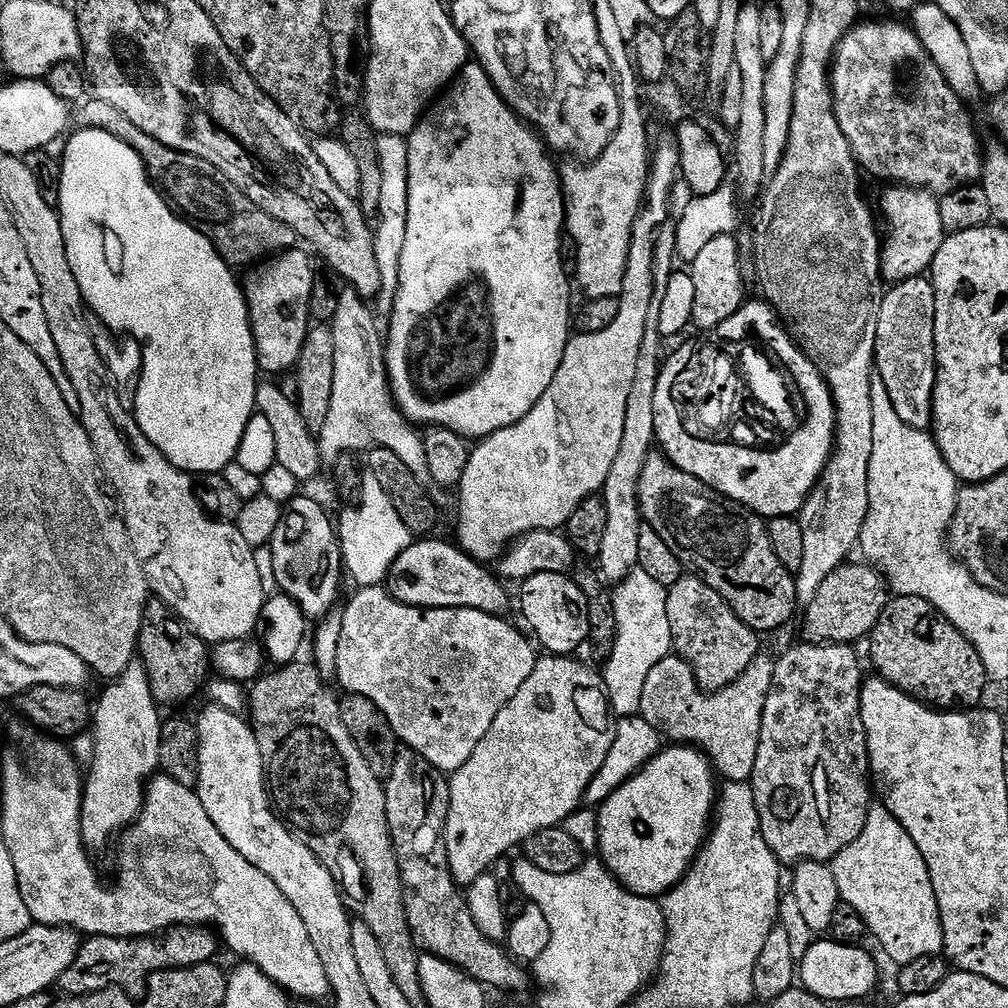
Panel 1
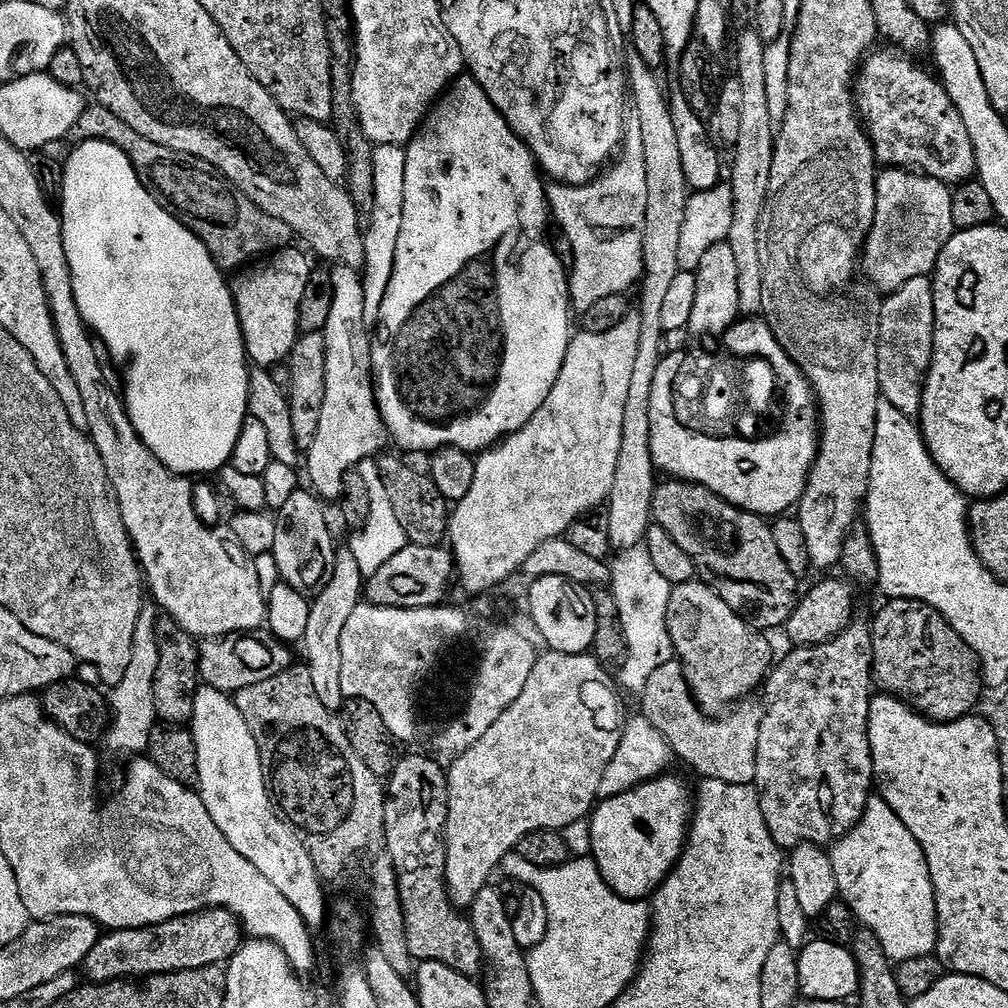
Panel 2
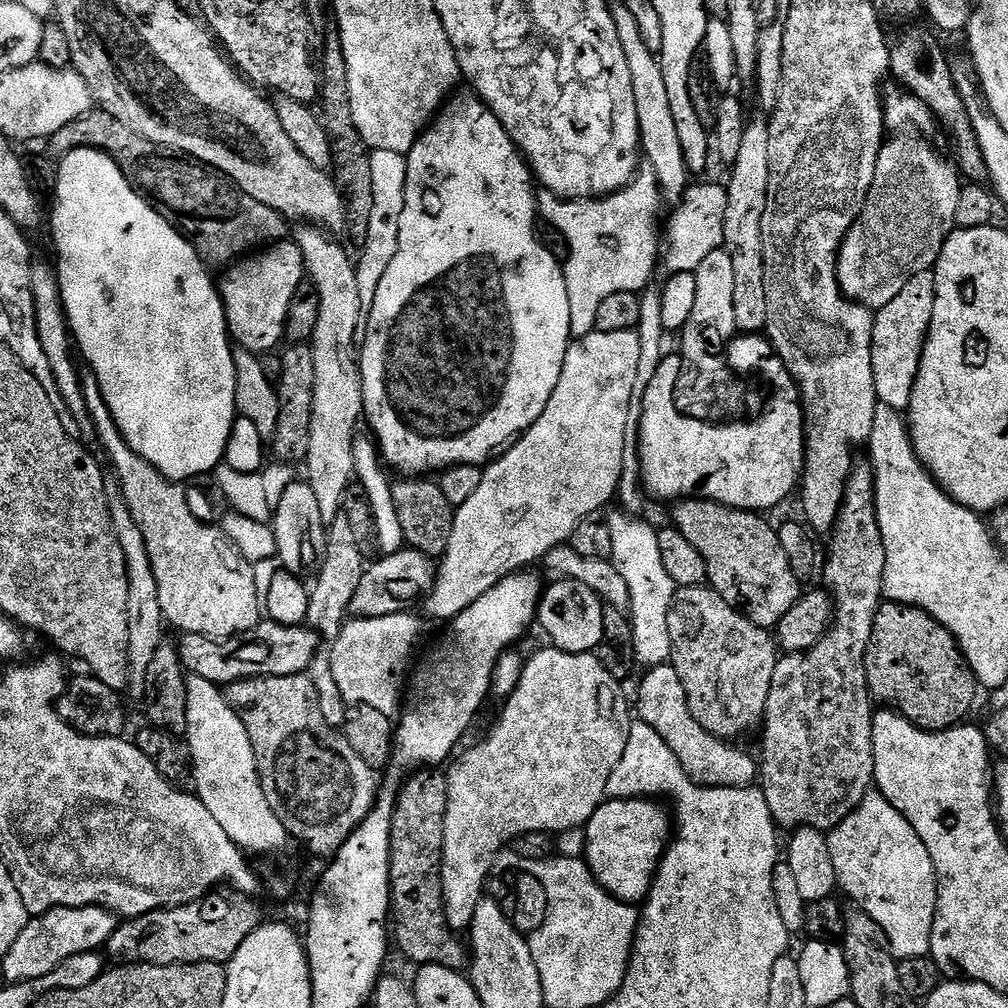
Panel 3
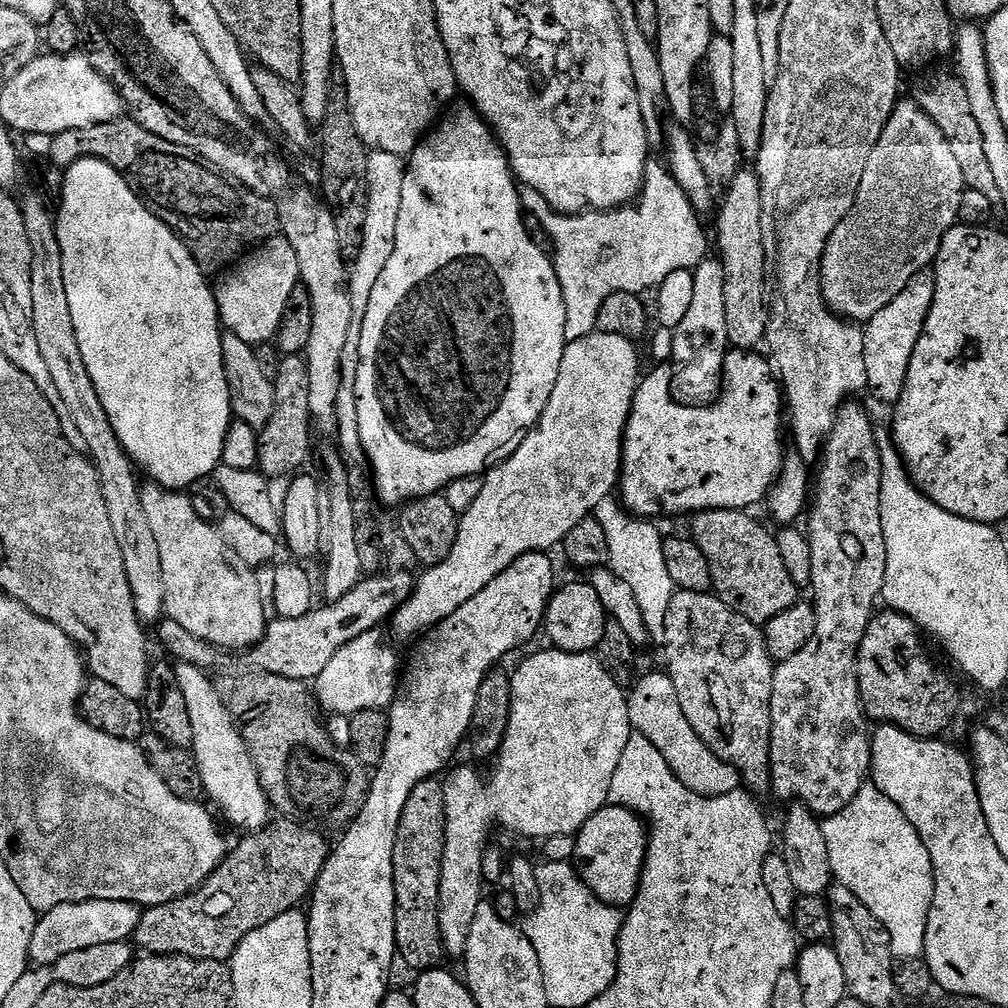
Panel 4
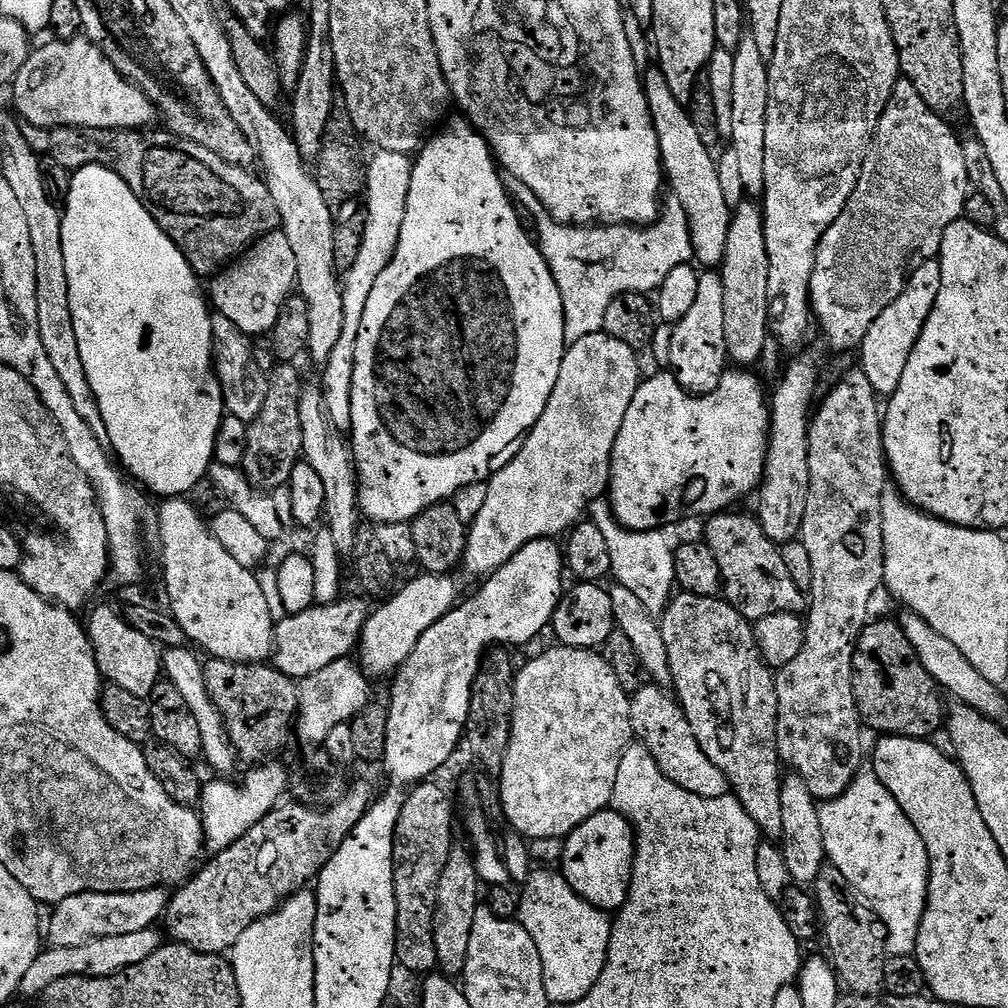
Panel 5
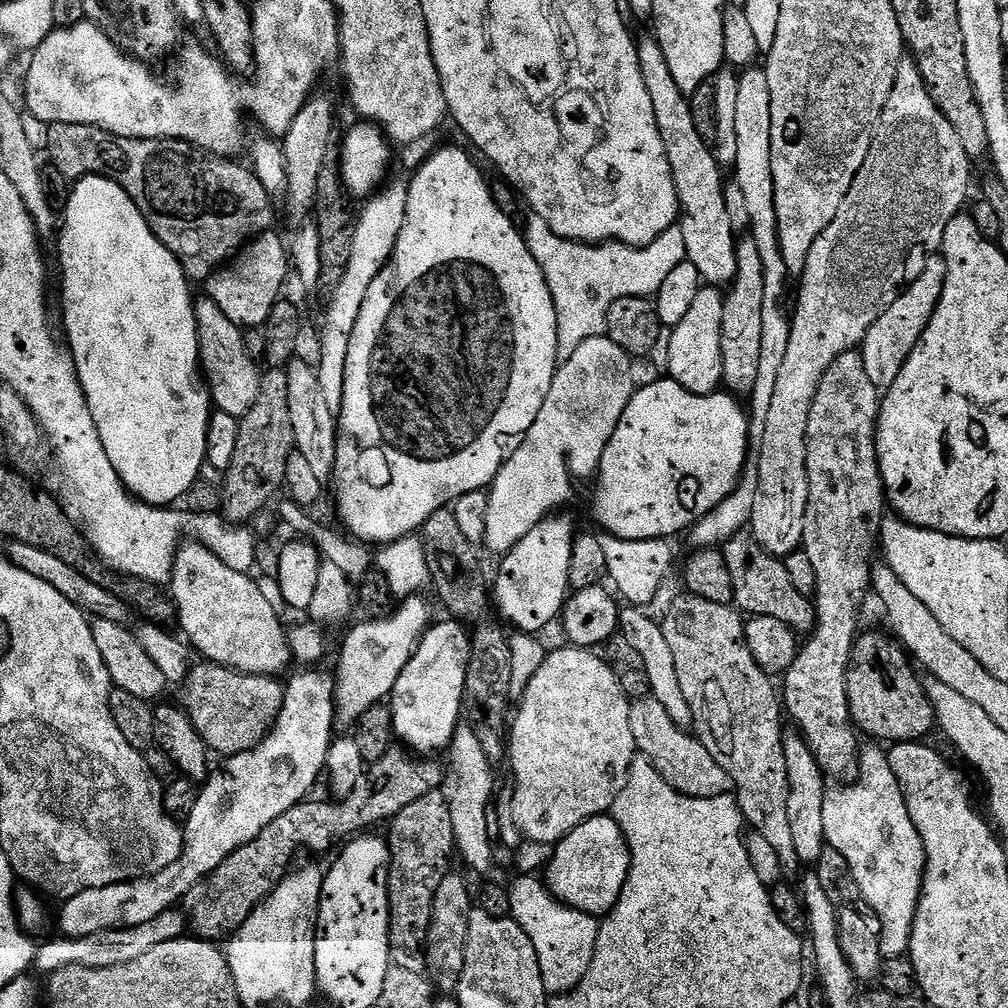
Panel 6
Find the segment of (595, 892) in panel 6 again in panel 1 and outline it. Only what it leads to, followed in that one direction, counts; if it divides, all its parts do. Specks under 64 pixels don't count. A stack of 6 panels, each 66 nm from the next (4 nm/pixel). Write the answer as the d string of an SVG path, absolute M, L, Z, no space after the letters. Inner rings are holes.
M668 746L602 801L598 856L623 888L660 898L688 873L714 820L715 779L712 764L699 748Z

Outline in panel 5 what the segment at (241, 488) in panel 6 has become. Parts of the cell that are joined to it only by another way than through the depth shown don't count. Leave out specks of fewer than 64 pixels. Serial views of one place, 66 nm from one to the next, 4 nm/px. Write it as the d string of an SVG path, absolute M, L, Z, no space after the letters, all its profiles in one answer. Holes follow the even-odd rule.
M280 362L273 372L267 373L268 389L266 402L262 405L262 414L254 418L248 426L248 437L242 471L252 487L259 490L273 490L287 485L290 474L296 464L301 463L302 422L298 419L300 392L306 387L300 381L300 372L292 362Z

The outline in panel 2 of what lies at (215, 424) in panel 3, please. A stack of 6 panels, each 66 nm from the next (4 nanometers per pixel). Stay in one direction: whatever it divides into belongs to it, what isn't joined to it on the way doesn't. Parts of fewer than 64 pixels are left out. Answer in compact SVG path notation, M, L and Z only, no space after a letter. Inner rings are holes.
M88 140L84 144L76 144L73 149L68 165L65 163L62 168L62 199L58 204L58 215L64 235L66 262L70 266L70 278L74 286L74 302L78 302L78 314L82 314L84 323L94 333L95 339L103 347L104 344L108 347L110 355L128 360L128 369L124 372L124 388L122 387L124 408L138 438L146 442L154 458L158 458L162 466L166 466L171 472L177 472L180 476L197 478L196 476L202 475L203 472L219 473L221 468L231 461L238 434L248 416L250 361L244 348L244 335L238 322L236 303L229 281L224 281L225 273L214 262L204 243L186 226L182 226L182 222L178 222L169 212L162 210L162 206L158 206L155 198L142 186L140 175L136 173L126 154L118 150L118 146L101 140Z

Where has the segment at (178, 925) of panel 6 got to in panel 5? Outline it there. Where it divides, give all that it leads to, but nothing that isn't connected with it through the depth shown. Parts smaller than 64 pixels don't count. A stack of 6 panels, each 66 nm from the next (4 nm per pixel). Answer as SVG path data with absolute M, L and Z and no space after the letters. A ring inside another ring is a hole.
M155 927L138 930L138 934L117 934L115 938L94 938L94 942L86 942L86 946L70 946L69 948L45 947L34 958L30 970L26 970L26 978L22 978L19 995L39 997L50 986L50 982L58 982L58 978L71 976L89 976L102 978L113 976L130 966L138 966L138 962L146 962L154 950L162 943L162 936Z

